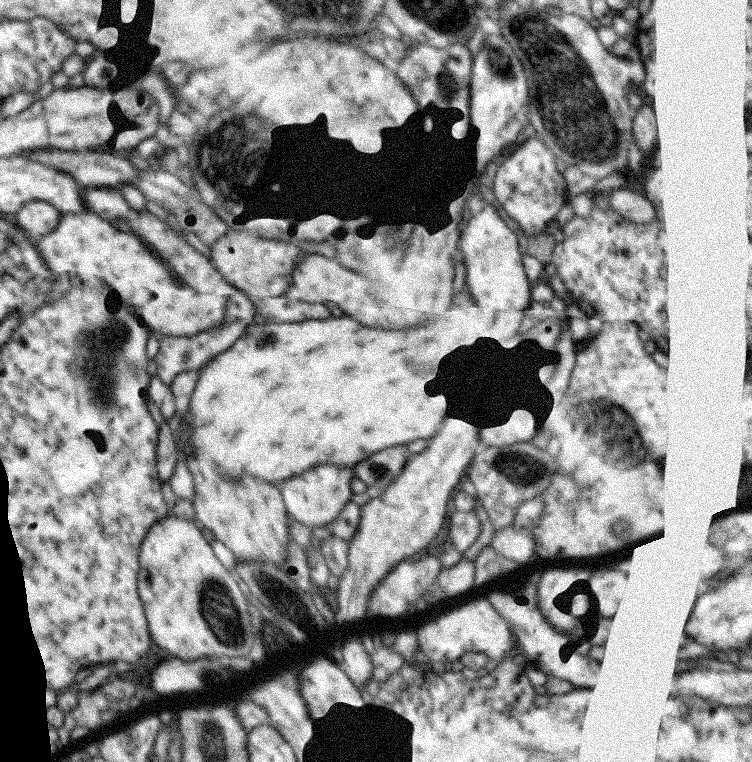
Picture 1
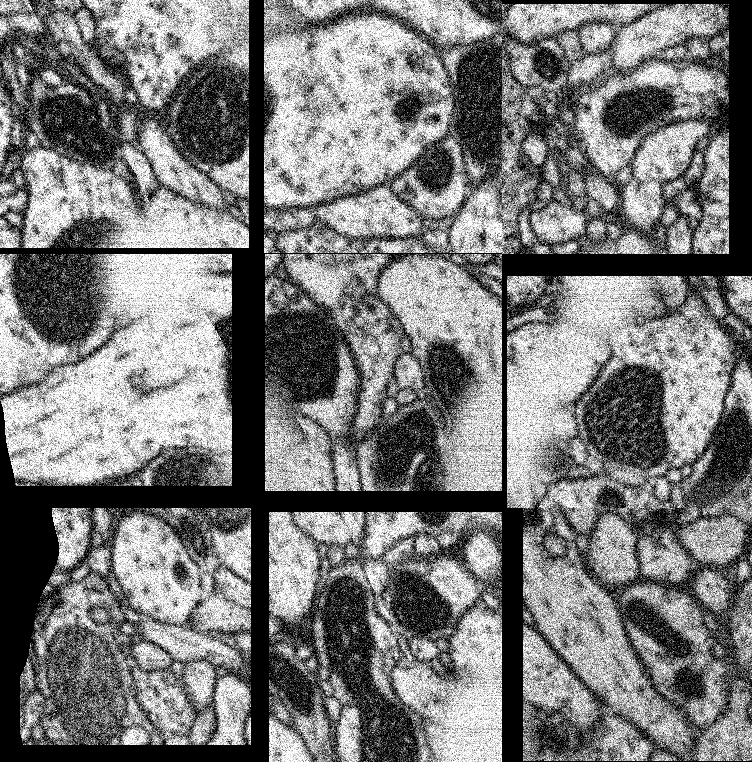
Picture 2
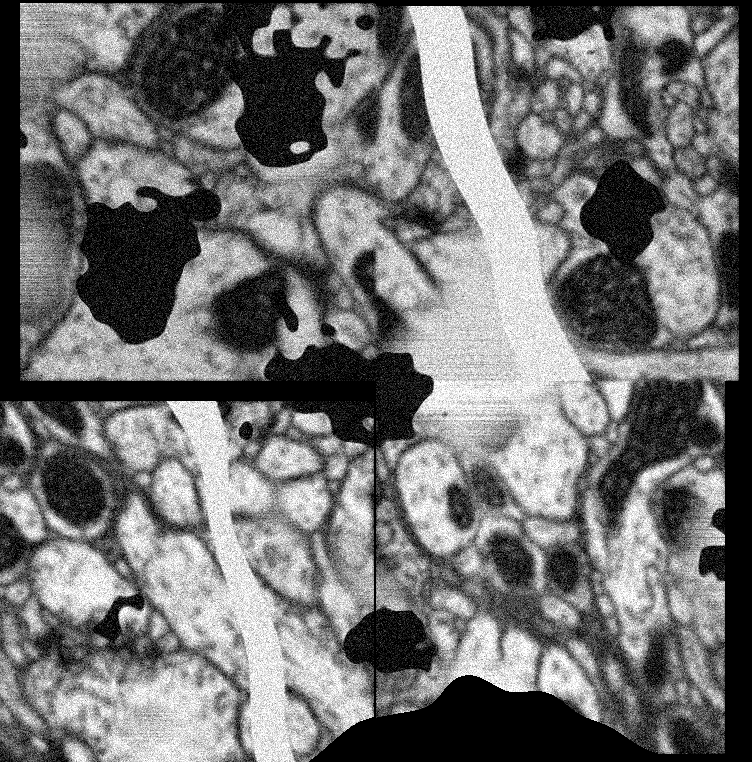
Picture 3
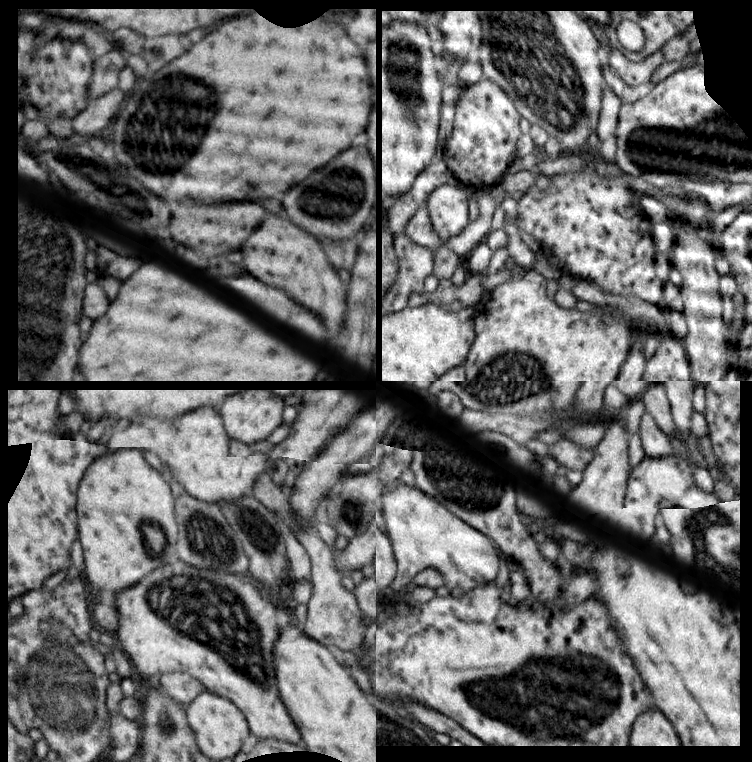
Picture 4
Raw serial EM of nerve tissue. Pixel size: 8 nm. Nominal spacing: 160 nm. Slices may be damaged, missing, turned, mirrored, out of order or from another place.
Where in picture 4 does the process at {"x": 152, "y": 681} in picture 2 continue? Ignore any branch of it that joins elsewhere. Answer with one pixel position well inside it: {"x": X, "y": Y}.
{"x": 126, "y": 734}

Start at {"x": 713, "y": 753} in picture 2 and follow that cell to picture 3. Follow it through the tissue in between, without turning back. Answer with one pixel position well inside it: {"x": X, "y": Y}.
{"x": 342, "y": 612}

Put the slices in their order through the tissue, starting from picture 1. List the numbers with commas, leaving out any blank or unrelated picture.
1, 4, 3, 2

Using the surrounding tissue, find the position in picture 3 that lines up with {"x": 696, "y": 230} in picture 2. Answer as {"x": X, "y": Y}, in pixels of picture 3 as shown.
{"x": 695, "y": 123}

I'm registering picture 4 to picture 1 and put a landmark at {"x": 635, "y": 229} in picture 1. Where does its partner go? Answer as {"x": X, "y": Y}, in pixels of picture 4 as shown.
{"x": 596, "y": 178}

